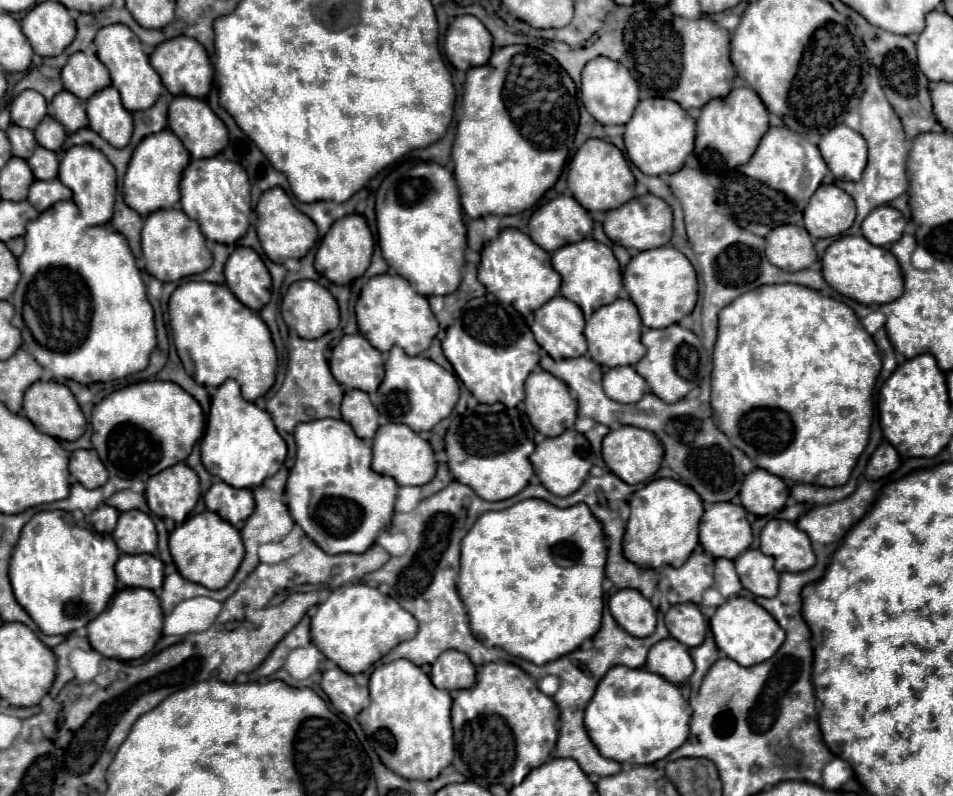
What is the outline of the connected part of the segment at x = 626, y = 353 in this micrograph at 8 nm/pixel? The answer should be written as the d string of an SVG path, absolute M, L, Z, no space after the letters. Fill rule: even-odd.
M618 298L612 304L598 308L592 314L592 318L586 322L586 330L584 330L590 358L608 368L634 366L646 354L646 348L640 342L640 330L642 330L642 322L640 322L640 314L634 302Z

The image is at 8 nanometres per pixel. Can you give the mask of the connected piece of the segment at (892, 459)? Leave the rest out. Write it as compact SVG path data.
M882 442L876 452L872 454L868 466L866 466L866 476L870 480L880 480L888 474L892 474L896 468L900 466L900 456L894 450L894 446L890 446L890 442Z

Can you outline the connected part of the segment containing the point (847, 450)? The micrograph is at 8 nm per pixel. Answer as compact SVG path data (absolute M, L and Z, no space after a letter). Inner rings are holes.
M772 284L750 290L720 310L712 364L714 424L758 468L792 482L818 486L848 482L870 438L872 394L882 368L878 346L850 306L800 284Z

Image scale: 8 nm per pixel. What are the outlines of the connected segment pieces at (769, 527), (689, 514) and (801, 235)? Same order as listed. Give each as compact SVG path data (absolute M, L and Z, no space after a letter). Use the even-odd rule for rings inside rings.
M772 518L760 532L760 550L766 556L774 558L774 568L778 572L802 572L814 566L816 556L812 552L810 546L810 538L806 532L798 530L798 526L794 522L788 520L780 520L780 518Z
M670 478L652 480L632 494L630 510L632 514L626 524L626 558L634 558L638 566L682 566L698 546L702 500L690 486Z
M796 224L778 226L766 236L766 256L786 272L804 270L818 258L810 234Z

